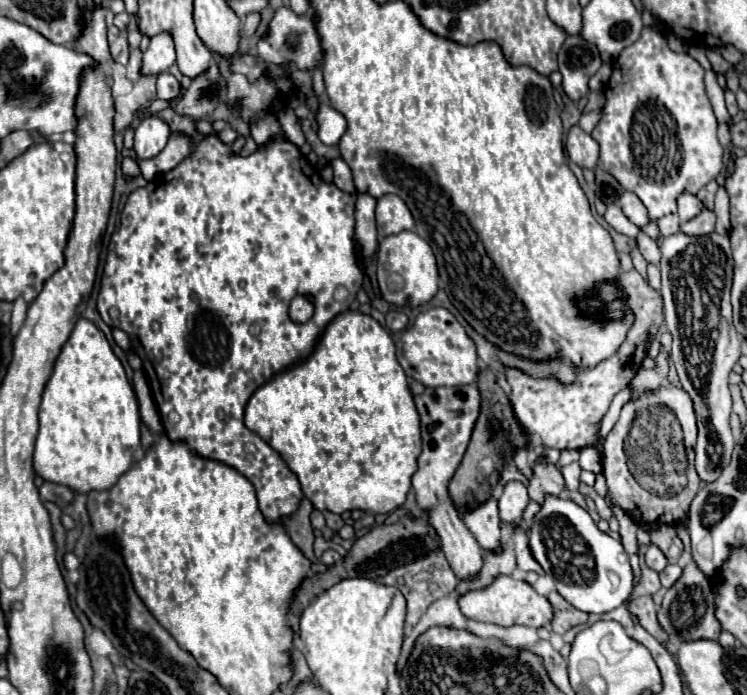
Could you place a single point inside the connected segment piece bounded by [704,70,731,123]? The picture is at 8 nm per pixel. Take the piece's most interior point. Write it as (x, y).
(716, 94)

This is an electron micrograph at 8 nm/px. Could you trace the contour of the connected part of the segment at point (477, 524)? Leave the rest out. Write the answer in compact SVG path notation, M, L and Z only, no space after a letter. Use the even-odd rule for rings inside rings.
M496 499L482 503L474 511L468 511L464 515L464 523L484 551L490 553L500 551L502 543L500 543L500 517L498 517Z

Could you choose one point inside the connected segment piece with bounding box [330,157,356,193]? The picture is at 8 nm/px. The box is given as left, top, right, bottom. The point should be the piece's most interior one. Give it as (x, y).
(342, 177)

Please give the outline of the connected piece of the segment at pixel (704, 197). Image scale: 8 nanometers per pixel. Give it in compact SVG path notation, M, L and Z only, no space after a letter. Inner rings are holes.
M710 181L708 185L704 185L696 195L700 197L700 201L708 207L708 209L712 209L714 207L714 195L716 195L716 189L718 189L718 183L716 181Z

